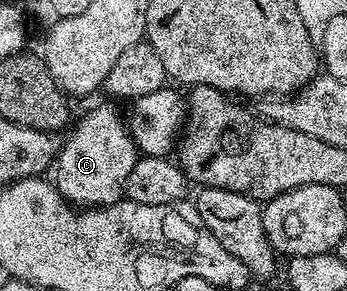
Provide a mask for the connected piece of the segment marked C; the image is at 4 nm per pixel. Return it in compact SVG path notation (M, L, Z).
M106 102L110 104L98 104L78 125L73 125L74 133L71 134L70 138L59 147L58 158L56 161L56 169L58 168L58 177L56 177L56 183L58 186L58 192L65 200L69 200L71 204L75 206L81 206L82 208L104 208L108 204L117 204L119 200L123 199L124 189L128 182L128 174L132 174L132 166L136 166L136 162L140 158L138 147L134 144L134 140L130 137L130 130L127 121L118 113L119 105L114 102Z

